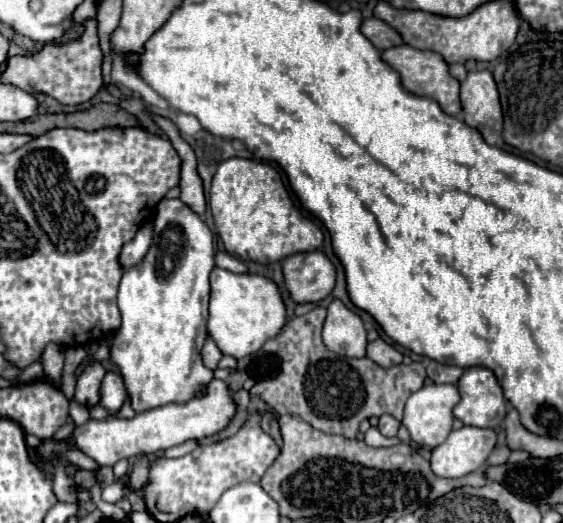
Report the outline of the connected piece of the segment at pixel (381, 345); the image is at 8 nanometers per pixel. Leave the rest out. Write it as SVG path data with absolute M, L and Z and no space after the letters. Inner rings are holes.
M378 338L378 340L374 340L374 342L368 344L366 356L372 362L376 362L378 366L382 366L382 368L390 368L390 366L396 366L396 364L402 362L402 354L394 346L390 346L388 342L384 342L382 338Z

